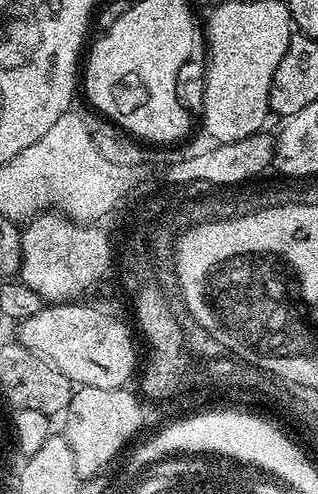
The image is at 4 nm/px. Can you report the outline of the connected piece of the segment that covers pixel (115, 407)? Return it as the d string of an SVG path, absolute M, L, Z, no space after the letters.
M95 386L76 388L65 410L66 417L67 422L61 429L61 436L67 441L69 451L73 453L73 461L82 472L97 469L101 474L112 464L111 453L124 452L119 443L129 443L132 440L129 429L138 434L143 425L143 409L139 406L138 396L134 392L123 395L123 387L121 395L119 389L115 395L115 389Z

